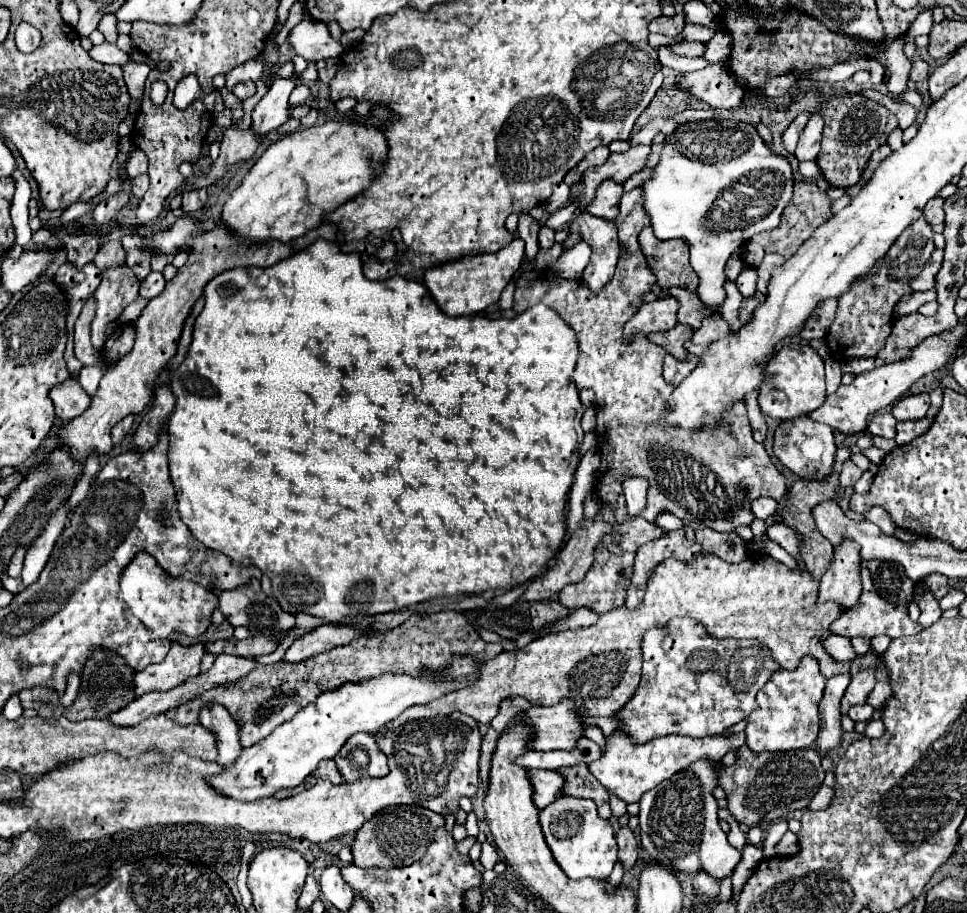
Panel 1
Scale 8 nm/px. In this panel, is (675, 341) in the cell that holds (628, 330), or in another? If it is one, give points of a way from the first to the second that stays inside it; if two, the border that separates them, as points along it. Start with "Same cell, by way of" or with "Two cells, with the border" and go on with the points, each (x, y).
Two cells, with the border (647, 336), (651, 333), (670, 331), (678, 323)

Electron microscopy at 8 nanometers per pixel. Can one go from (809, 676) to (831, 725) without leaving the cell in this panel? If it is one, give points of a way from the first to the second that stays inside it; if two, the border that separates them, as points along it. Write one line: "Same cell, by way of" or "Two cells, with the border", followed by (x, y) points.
Two cells, with the border (813, 747), (815, 741), (817, 740), (820, 729), (818, 706), (821, 702), (821, 699), (823, 698), (823, 693), (826, 687), (826, 680)

